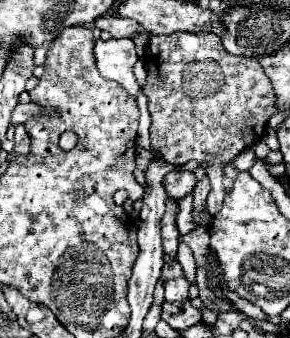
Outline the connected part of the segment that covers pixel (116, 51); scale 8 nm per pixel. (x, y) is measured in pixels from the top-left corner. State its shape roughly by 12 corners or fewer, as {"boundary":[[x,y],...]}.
{"boundary":[[132,39],[96,41],[96,65],[128,93],[140,91],[134,79],[138,61]]}

